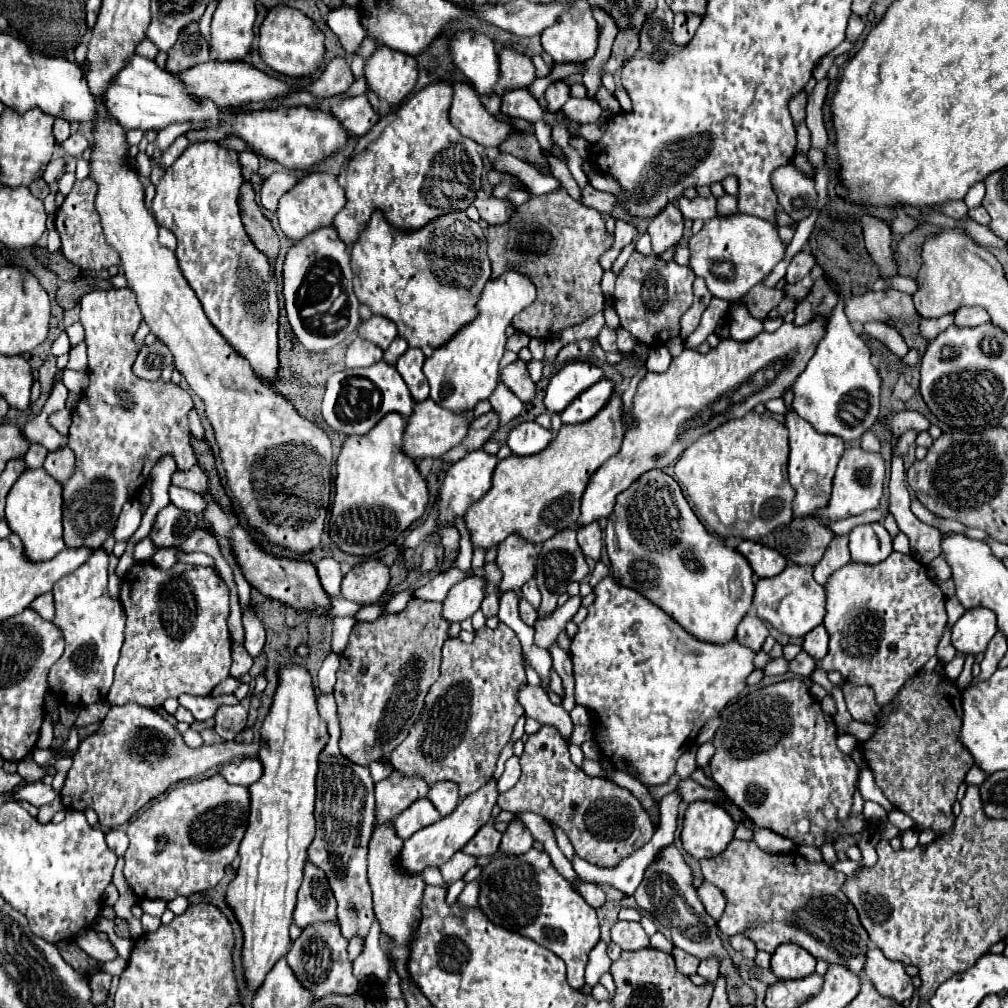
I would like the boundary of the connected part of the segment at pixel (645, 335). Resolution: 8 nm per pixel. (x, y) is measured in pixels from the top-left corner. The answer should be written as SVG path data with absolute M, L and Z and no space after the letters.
M633 251L627 265L617 277L613 303L621 319L619 327L627 329L635 341L655 347L667 343L671 337L679 335L679 319L693 303L693 281L695 275L675 261L663 261L657 255L643 257Z

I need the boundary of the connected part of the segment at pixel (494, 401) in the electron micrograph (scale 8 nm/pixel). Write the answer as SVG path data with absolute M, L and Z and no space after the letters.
M497 385L497 391L493 391L493 395L489 397L489 403L497 413L501 427L517 419L523 409L523 403L507 387L501 387L501 385Z

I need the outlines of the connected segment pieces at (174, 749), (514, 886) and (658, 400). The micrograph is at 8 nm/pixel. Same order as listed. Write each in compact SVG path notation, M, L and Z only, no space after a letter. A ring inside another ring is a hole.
M125 703L121 707L111 707L101 721L101 727L81 741L77 753L73 755L73 767L67 773L61 801L67 809L77 811L95 803L99 823L119 827L177 781L199 777L207 769L221 767L239 757L255 757L257 751L259 741L249 745L223 741L191 749L185 745L175 727L155 709Z
M529 849L523 855L497 855L479 875L479 909L493 921L513 933L533 939L559 955L567 965L567 983L573 989L583 987L583 973L589 951L599 939L599 923L593 907L557 873L545 851Z
M821 319L809 323L809 327L783 323L775 333L763 331L763 335L757 335L751 343L723 339L717 349L711 349L707 355L687 349L671 361L671 367L665 373L647 373L633 397L631 411L621 417L625 429L621 449L591 475L581 497L581 515L575 525L585 527L593 521L607 519L613 513L615 497L643 473L667 467L695 439L717 429L731 417L743 417L757 403L781 397L813 357L813 351L825 333L825 325L827 321L821 323ZM629 417L633 417L633 423L627 421Z

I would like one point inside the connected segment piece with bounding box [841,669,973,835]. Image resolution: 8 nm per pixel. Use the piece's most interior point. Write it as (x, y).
(914, 755)

